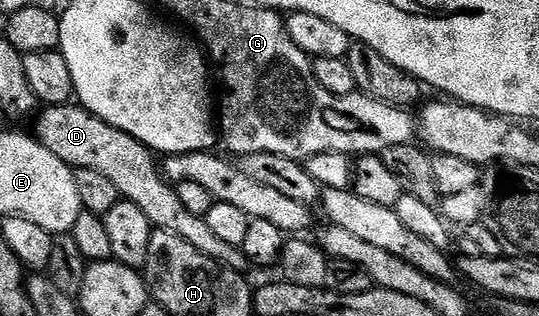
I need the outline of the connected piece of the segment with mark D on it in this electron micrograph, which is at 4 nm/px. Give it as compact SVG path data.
M79 104L50 105L36 117L36 120L36 139L59 157L64 164L74 170L91 169L103 174L114 183L122 199L135 202L135 206L139 206L139 210L147 214L154 229L175 234L183 238L183 242L191 242L191 246L195 246L212 260L221 262L226 259L224 257L227 255L225 243L215 238L215 234L211 234L205 219L191 214L181 205L176 187L163 179L158 161L157 164L153 161L154 153L144 144L131 138L125 131L119 131L99 117L91 115Z

